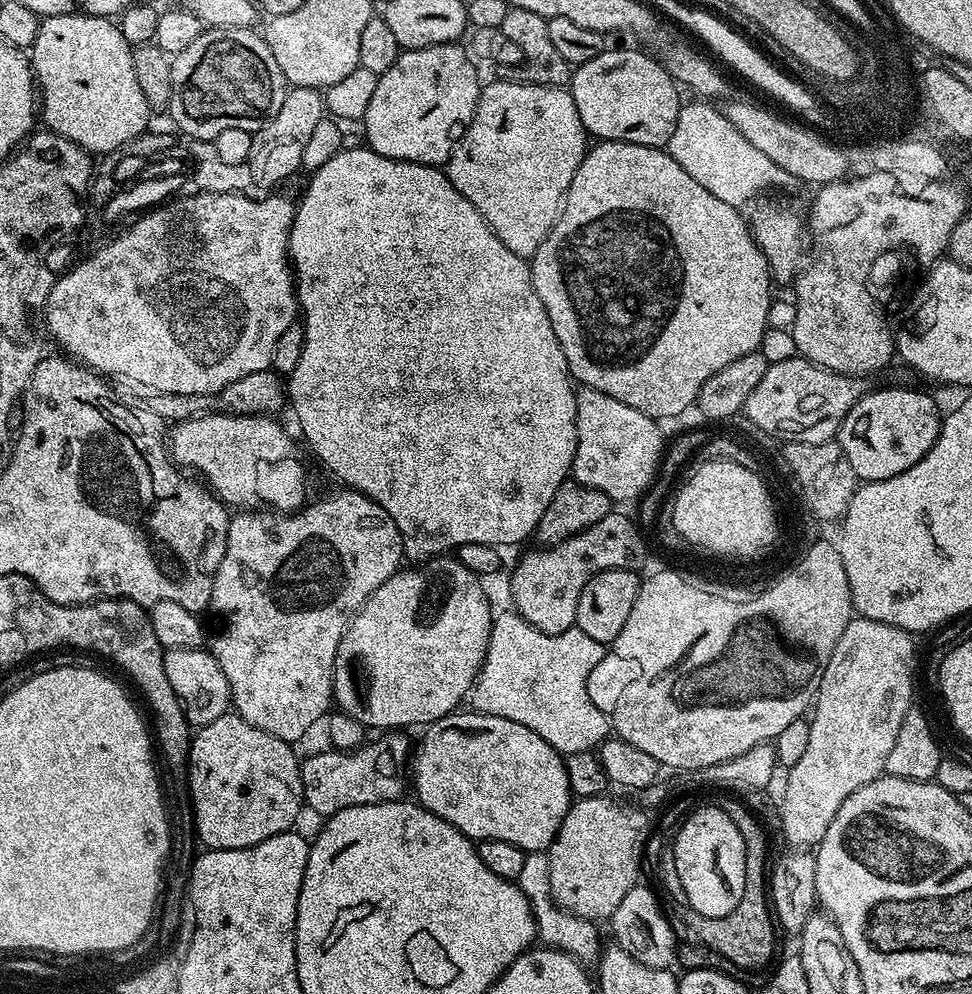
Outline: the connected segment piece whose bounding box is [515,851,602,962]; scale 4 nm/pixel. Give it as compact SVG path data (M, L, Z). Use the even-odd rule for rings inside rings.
M547 851L527 853L522 862L522 874L518 874L515 883L520 885L522 894L526 894L526 898L530 902L532 913L536 919L536 934L541 945L556 948L581 962L599 961L602 951L600 932L596 929L599 927L593 921L576 916L567 908L557 907L555 901L552 900Z

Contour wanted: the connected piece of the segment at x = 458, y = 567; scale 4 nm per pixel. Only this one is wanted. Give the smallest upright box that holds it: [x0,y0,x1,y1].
[332,554,494,730]

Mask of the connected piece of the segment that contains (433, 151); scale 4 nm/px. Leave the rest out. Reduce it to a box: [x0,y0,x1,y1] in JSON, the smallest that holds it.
[362,43,482,166]

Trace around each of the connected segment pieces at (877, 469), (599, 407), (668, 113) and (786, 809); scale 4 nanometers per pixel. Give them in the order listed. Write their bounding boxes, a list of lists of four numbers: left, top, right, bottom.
[[838,388,942,482],[571,386,666,502],[570,48,682,148],[780,618,916,846]]

